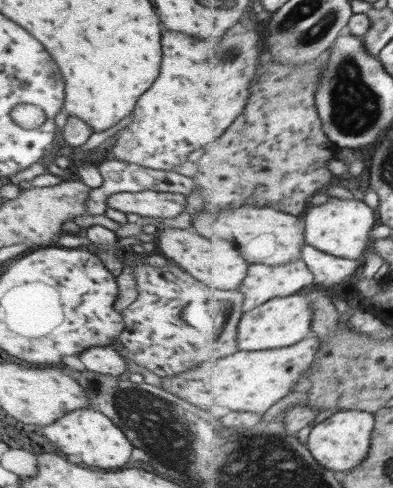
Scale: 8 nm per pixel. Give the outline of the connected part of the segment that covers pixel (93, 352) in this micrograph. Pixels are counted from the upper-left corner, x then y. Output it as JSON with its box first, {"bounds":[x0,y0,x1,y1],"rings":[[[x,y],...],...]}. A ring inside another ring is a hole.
{"bounds":[78,346,127,376],"rings":[[[90,346],[78,354],[78,358],[91,372],[118,376],[127,372],[125,361],[111,346]]]}

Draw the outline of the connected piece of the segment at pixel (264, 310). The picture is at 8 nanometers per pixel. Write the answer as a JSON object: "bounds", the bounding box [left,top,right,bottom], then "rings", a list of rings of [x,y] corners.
{"bounds":[238,293,314,350],"rings":[[[298,293],[267,301],[265,304],[242,314],[238,326],[238,350],[269,350],[296,345],[307,336],[314,335],[312,316],[313,309],[305,294]]]}

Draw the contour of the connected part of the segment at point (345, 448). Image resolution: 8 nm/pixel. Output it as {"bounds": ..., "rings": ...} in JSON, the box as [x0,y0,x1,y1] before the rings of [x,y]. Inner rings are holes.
{"bounds":[307,409,376,472],"rings":[[[345,409],[317,423],[309,432],[307,445],[312,455],[328,469],[346,472],[366,460],[372,443],[376,418],[374,413],[361,409]]]}

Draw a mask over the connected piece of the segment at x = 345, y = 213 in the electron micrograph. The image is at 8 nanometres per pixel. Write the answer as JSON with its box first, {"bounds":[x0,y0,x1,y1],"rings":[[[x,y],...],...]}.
{"bounds":[302,195,377,260],"rings":[[[358,195],[353,199],[333,197],[326,203],[309,206],[302,217],[307,243],[317,250],[351,260],[361,259],[367,253],[367,247],[373,242],[369,238],[369,232],[377,226],[375,209],[371,205],[367,206]]]}

